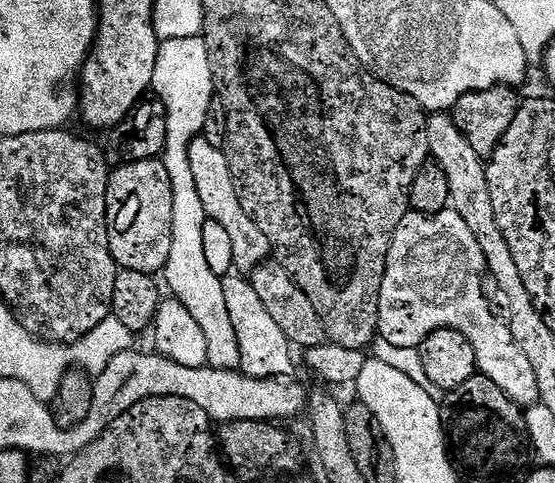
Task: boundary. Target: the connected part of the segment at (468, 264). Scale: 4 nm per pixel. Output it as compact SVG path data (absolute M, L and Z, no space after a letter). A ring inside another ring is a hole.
M448 207L432 217L408 211L389 247L379 300L379 337L395 347L418 349L433 331L461 331L473 343L476 370L493 379L513 404L530 407L539 401L537 375L517 347L506 320L497 316L488 294L483 294L486 271L481 243L473 239L473 231L455 209Z

